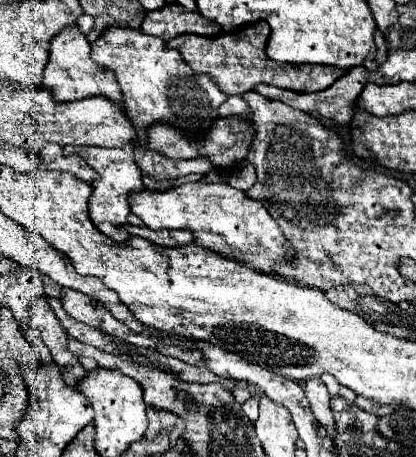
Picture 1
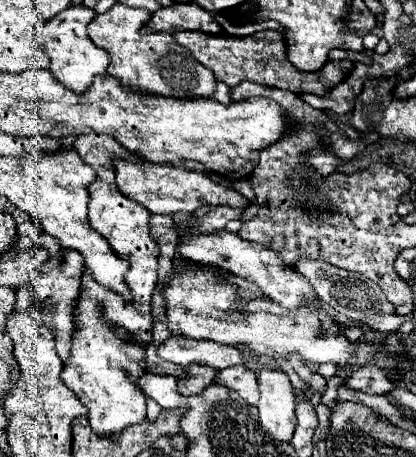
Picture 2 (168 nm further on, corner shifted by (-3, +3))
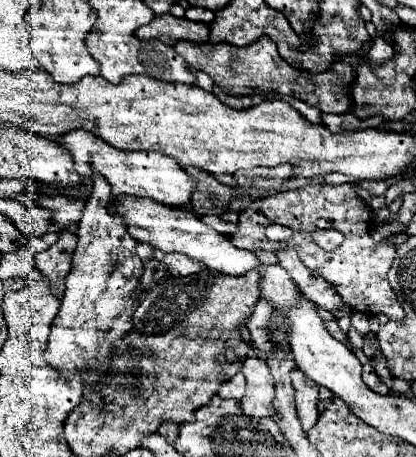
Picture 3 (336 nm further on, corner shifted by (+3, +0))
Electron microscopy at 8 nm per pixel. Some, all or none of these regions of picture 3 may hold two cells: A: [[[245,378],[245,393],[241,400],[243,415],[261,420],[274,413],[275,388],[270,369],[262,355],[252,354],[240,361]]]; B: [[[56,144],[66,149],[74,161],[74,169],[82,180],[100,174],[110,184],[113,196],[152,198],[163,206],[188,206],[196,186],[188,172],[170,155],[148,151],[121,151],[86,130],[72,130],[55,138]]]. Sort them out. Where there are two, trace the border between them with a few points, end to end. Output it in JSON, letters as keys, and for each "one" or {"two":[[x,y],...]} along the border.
{"A":"one","B":"one"}

